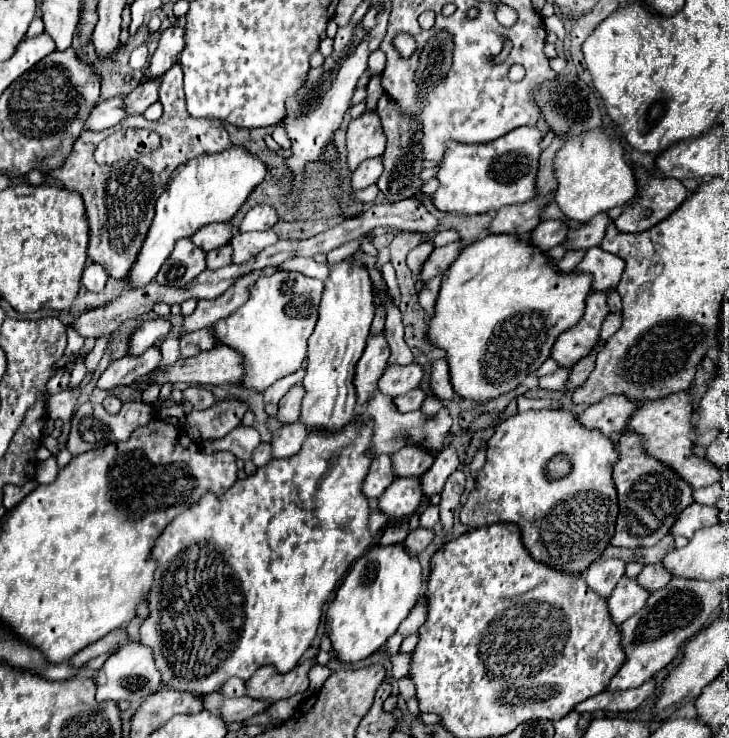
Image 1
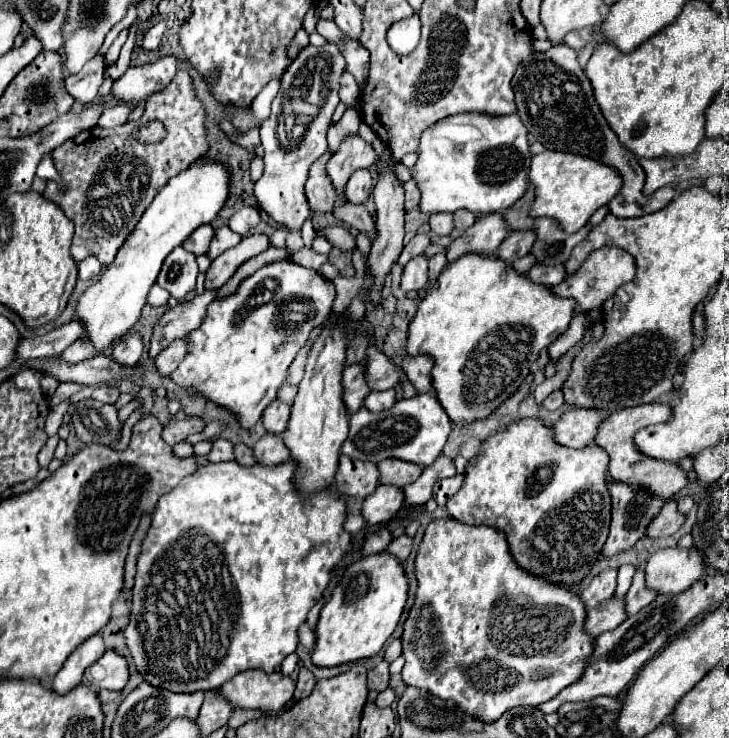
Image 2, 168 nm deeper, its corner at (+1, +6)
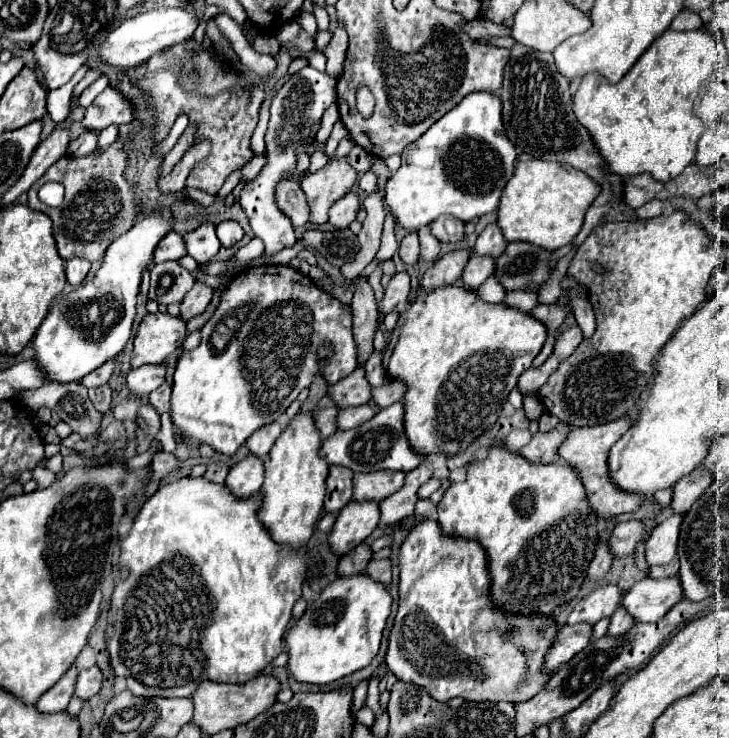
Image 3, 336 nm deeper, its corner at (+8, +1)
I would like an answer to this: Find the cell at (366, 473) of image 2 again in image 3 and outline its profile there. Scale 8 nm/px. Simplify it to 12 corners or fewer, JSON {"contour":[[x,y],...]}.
{"contour":[[330,465],[324,509],[338,513],[354,495],[352,469]]}

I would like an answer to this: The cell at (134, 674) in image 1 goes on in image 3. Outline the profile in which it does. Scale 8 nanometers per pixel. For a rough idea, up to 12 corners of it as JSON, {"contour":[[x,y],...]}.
{"contour":[[98,665],[78,673],[76,695],[94,697],[102,687]]}

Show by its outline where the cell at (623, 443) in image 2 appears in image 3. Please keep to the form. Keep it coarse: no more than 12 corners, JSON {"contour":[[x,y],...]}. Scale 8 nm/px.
{"contour":[[628,417],[576,427],[560,447],[598,517],[644,503],[610,481],[606,455],[630,429]]}

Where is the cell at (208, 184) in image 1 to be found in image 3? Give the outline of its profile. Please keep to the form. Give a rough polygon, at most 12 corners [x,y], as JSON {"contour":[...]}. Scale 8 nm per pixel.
{"contour":[[170,207],[108,249],[42,321],[36,363],[58,383],[116,357]]}

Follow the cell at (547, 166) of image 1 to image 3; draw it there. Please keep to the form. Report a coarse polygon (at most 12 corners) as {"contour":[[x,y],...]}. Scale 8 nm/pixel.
{"contour":[[490,223],[476,239],[476,255],[498,257],[508,241],[498,223]]}

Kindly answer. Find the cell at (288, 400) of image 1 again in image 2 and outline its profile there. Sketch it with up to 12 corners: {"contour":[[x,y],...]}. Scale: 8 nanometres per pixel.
{"contour":[[275,400],[263,412],[269,434],[283,434],[291,406]]}

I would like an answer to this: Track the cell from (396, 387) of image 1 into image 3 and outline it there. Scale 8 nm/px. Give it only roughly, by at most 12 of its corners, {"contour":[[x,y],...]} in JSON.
{"contour":[[364,365],[334,383],[328,395],[338,407],[370,403]]}

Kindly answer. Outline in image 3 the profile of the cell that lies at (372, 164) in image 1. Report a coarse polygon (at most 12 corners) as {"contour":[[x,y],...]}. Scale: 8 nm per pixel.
{"contour":[[350,191],[332,205],[328,221],[348,229],[360,209],[358,193]]}

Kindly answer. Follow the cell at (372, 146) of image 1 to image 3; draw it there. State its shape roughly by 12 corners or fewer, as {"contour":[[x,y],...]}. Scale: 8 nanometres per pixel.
{"contour":[[346,157],[330,159],[302,181],[310,223],[330,207],[356,183]]}

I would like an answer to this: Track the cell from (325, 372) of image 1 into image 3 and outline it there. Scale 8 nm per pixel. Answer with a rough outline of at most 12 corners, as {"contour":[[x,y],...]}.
{"contour":[[312,411],[264,457],[258,515],[276,543],[306,545],[328,463]]}

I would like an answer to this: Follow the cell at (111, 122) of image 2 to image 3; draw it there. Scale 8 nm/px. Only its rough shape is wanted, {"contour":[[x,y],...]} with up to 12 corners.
{"contour":[[86,129],[70,143],[68,153],[88,155],[98,143],[98,133]]}

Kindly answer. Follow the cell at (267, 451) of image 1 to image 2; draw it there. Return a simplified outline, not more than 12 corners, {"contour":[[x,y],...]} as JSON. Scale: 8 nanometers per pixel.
{"contour":[[235,444],[235,462],[253,466],[253,450],[245,444]]}

